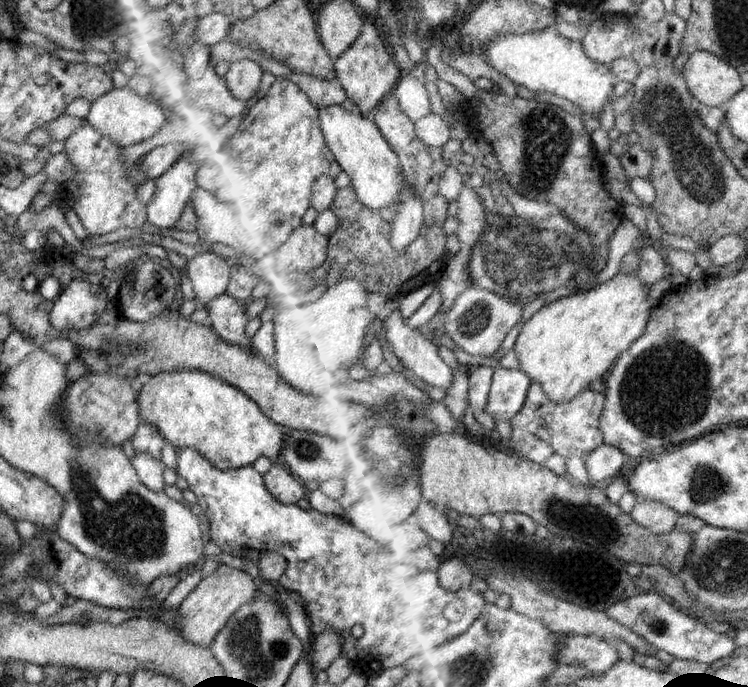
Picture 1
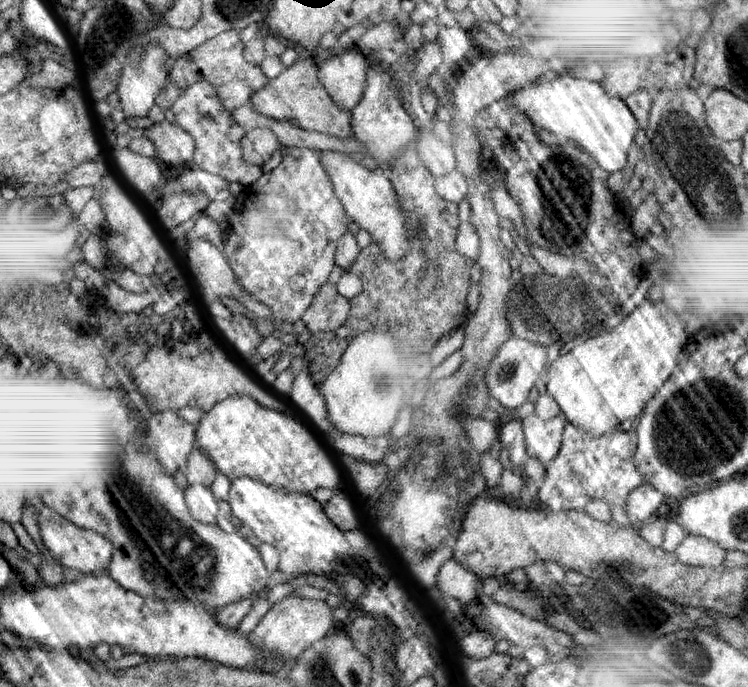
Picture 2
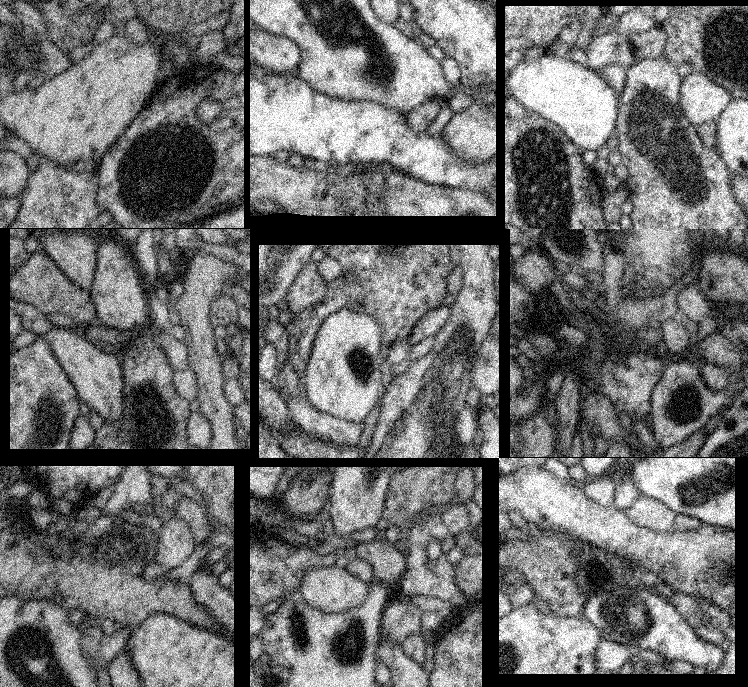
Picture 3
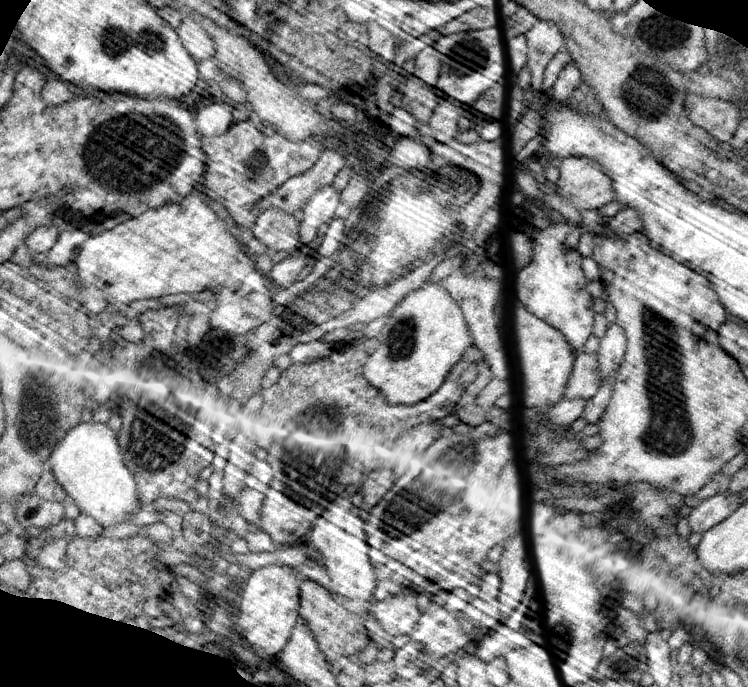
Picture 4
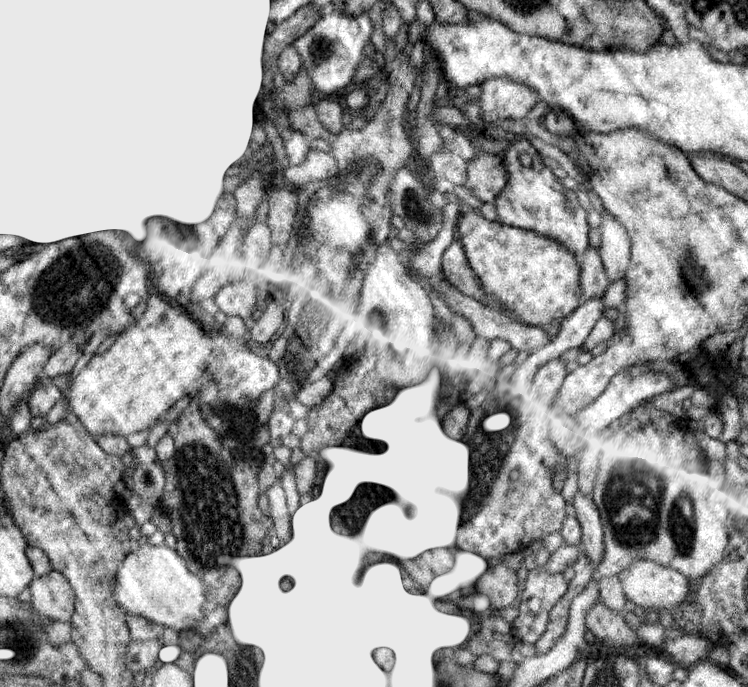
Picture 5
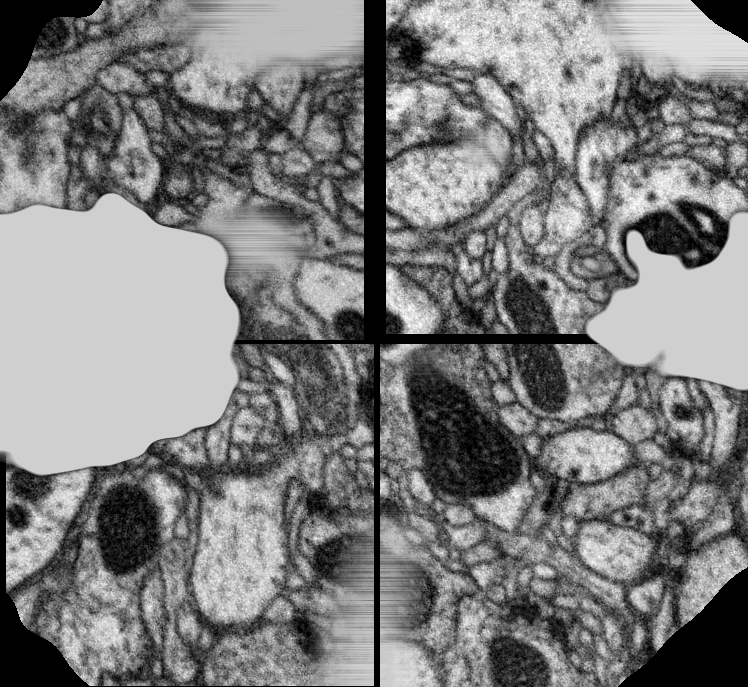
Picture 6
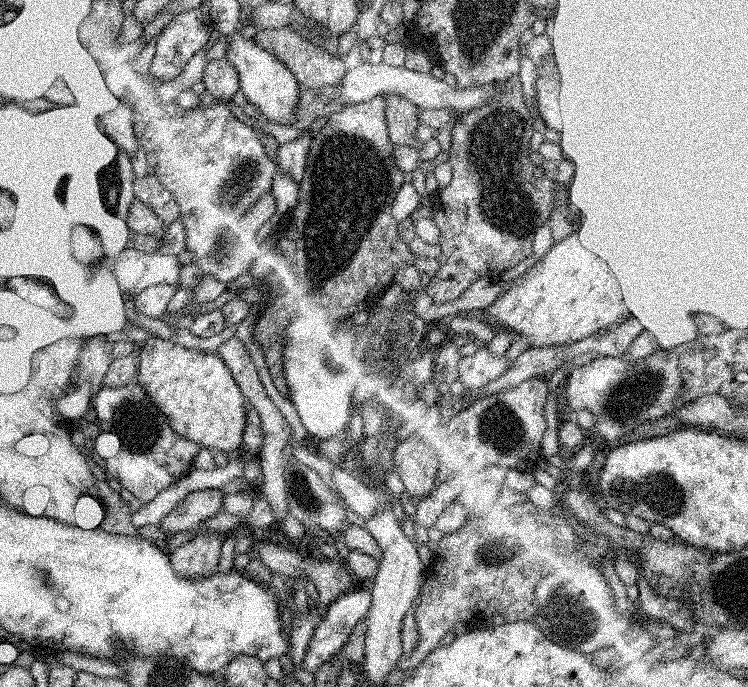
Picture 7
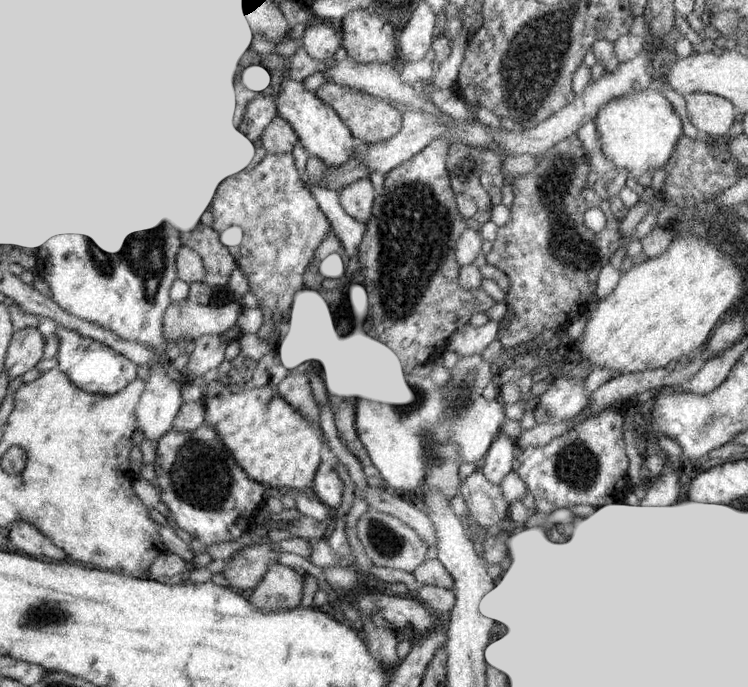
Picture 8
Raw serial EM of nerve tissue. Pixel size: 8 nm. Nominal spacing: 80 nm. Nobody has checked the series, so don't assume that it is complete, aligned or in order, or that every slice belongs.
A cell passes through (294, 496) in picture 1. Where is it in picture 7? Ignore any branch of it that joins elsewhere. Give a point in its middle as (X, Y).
(198, 507)

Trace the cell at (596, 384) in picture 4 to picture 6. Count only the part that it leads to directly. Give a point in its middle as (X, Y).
(496, 144)

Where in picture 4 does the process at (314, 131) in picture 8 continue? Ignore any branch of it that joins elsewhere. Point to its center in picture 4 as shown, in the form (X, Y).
(336, 533)

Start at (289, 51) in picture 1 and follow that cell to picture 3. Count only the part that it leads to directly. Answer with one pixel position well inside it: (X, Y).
(40, 282)

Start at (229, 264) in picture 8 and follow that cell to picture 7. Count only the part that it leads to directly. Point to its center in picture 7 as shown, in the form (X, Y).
(149, 190)

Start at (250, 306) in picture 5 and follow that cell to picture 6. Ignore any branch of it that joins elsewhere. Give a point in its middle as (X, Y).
(246, 422)

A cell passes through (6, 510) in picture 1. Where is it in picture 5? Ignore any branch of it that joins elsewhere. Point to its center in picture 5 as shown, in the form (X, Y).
(722, 171)

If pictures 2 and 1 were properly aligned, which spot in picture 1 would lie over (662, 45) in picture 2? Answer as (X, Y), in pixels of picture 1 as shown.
(650, 4)

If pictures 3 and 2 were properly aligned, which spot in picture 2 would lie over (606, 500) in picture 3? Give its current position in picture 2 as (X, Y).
(658, 538)

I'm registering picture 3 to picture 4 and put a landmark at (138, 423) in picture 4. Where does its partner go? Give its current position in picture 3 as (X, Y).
(566, 164)

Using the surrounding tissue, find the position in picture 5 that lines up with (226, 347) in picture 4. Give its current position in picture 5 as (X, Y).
(252, 419)

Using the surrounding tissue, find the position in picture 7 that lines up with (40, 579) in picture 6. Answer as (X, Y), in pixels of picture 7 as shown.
(722, 429)

